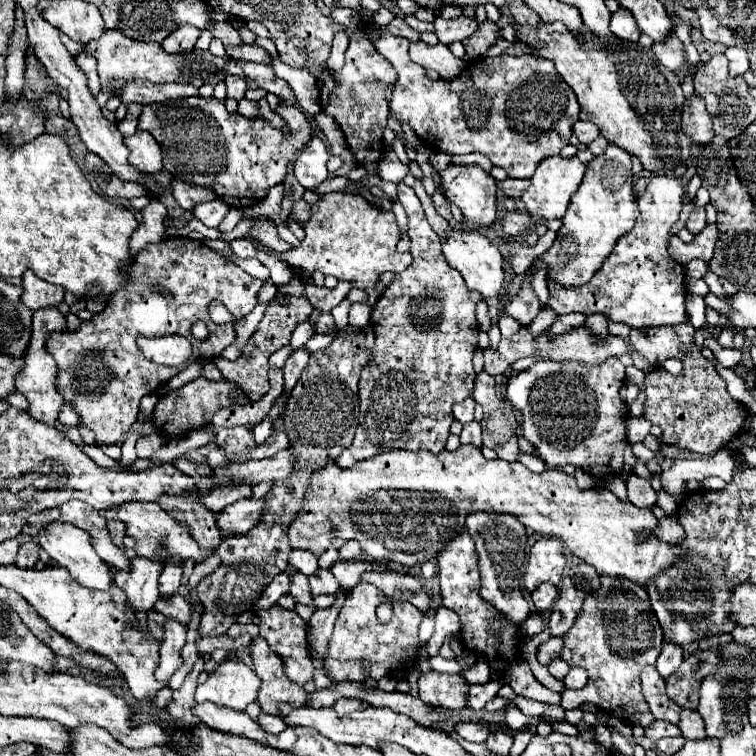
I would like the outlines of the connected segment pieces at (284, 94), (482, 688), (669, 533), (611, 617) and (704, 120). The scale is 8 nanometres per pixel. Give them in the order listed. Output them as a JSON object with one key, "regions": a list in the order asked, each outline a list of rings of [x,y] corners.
{"regions":[[[[225,55],[223,69],[229,75],[243,77],[251,89],[265,89],[269,93],[275,93],[283,103],[295,103],[295,93],[289,87],[289,83],[279,79],[273,73],[273,67],[269,65],[259,65],[259,63],[251,63],[245,59],[235,59],[235,57]]],[[[489,681],[485,685],[469,685],[469,693],[467,693],[467,707],[471,709],[483,709],[487,701],[491,701],[499,687],[503,683],[501,681]]],[[[665,517],[665,519],[661,519],[661,529],[657,529],[657,537],[667,543],[679,543],[685,535],[683,535],[683,527],[679,523]]],[[[601,577],[597,599],[587,597],[577,621],[563,639],[565,647],[561,657],[571,667],[587,669],[589,683],[581,691],[565,691],[561,705],[573,709],[577,703],[591,701],[609,715],[635,725],[649,711],[639,689],[639,675],[647,665],[655,665],[663,645],[663,629],[649,605],[647,591],[631,581]]],[[[693,95],[691,101],[685,101],[681,125],[683,125],[683,131],[693,139],[693,143],[705,145],[715,137],[713,127],[711,127],[711,117],[705,111],[703,99],[697,95]]]]}

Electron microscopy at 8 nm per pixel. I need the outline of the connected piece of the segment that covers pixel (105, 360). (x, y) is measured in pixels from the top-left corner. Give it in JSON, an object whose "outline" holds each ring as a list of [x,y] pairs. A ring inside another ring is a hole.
{"outline":[[[165,237],[155,245],[145,245],[135,255],[129,289],[117,291],[101,313],[81,323],[75,331],[51,333],[51,337],[47,337],[47,349],[51,349],[51,357],[55,357],[55,363],[59,365],[55,385],[59,385],[63,401],[79,415],[79,425],[95,433],[97,447],[119,443],[135,423],[141,397],[157,391],[173,375],[187,367],[159,367],[145,361],[135,343],[139,335],[163,337],[177,333],[191,337],[193,321],[205,321],[209,337],[203,341],[191,337],[193,361],[219,357],[223,349],[237,339],[235,323],[215,325],[207,315],[209,303],[219,299],[235,319],[243,319],[257,305],[261,287],[261,279],[255,279],[235,263],[225,261],[203,241],[189,237]],[[151,285],[163,285],[173,299],[151,291]]]}

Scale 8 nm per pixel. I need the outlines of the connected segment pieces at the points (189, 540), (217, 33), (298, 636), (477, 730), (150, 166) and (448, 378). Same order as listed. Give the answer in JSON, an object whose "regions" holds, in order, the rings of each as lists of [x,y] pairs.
{"regions":[[[[129,501],[123,503],[119,507],[107,509],[107,511],[99,511],[105,519],[119,519],[127,525],[127,535],[137,539],[137,555],[143,557],[153,557],[157,555],[157,551],[161,549],[165,555],[163,559],[169,561],[171,557],[179,557],[181,561],[193,559],[195,565],[203,563],[207,559],[207,551],[199,549],[199,543],[195,541],[195,537],[191,537],[191,529],[187,529],[187,525],[179,525],[175,519],[171,519],[157,503],[141,503],[141,501]]],[[[211,11],[209,13],[209,19],[215,19],[217,25],[213,29],[213,37],[219,37],[223,41],[225,47],[233,47],[233,45],[243,45],[241,41],[241,35],[237,29],[233,29],[225,19],[229,19],[225,13],[219,13],[219,11]]],[[[279,603],[273,605],[271,609],[257,609],[255,611],[257,619],[259,619],[259,637],[263,637],[267,641],[267,645],[271,647],[273,653],[279,653],[285,673],[291,681],[295,681],[297,685],[305,685],[309,681],[313,681],[313,661],[309,657],[309,641],[307,641],[307,621],[295,611],[295,609],[283,609]]],[[[459,723],[459,725],[455,727],[455,731],[457,731],[463,739],[473,741],[473,743],[483,743],[483,741],[487,739],[487,735],[489,735],[487,725],[483,725],[483,723]]],[[[137,131],[133,137],[127,137],[125,143],[127,143],[127,147],[131,149],[131,153],[129,153],[129,163],[135,165],[139,171],[145,171],[145,173],[159,173],[159,171],[163,169],[161,147],[159,147],[157,141],[151,137],[151,133],[141,133],[141,131]]],[[[405,183],[397,185],[397,199],[403,203],[409,217],[409,239],[413,263],[395,275],[395,281],[379,297],[371,313],[371,325],[377,335],[373,347],[373,361],[361,371],[359,379],[359,425],[351,447],[347,447],[335,463],[341,469],[349,469],[361,459],[377,455],[391,449],[427,449],[439,453],[445,449],[449,437],[449,427],[453,421],[453,405],[471,395],[475,383],[475,371],[471,357],[477,351],[477,319],[475,305],[481,301],[481,293],[467,289],[459,271],[447,265],[447,259],[441,255],[441,241],[431,229],[421,201],[415,195],[413,187]]]]}

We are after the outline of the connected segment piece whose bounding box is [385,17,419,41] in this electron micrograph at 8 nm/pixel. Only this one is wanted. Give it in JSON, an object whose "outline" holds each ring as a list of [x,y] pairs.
{"outline":[[[395,17],[395,19],[385,27],[385,31],[389,31],[391,35],[405,37],[405,39],[409,39],[409,41],[417,41],[417,39],[419,39],[419,31],[411,29],[411,27],[409,27],[403,19],[399,19],[399,17]]]}

